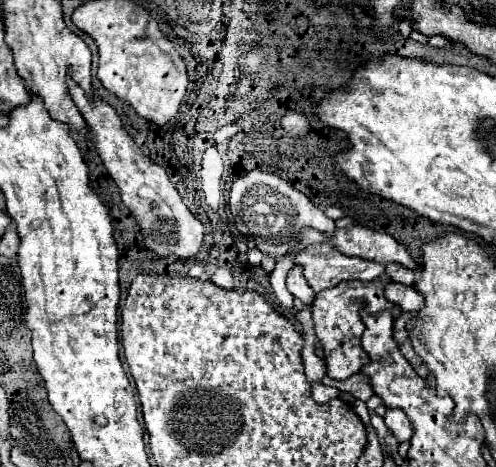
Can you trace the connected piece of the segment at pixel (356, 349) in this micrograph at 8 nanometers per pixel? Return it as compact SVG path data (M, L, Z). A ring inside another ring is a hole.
M383 275L375 281L341 281L339 285L325 289L315 295L315 301L311 303L311 317L313 317L313 329L317 339L323 345L325 353L325 367L327 375L331 379L347 379L353 373L357 373L365 363L369 363L367 353L361 349L361 333L365 329L361 321L361 309L365 307L369 313L379 313L389 309L393 317L401 313L401 309L393 303L389 303L383 297L383 287L389 283L389 277Z

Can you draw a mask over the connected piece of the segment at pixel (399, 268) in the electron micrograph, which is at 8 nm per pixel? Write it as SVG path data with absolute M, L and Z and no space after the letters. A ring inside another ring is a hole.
M389 263L385 266L385 272L395 283L412 285L419 279L420 272L412 271L398 263ZM408 277L408 278L407 278Z

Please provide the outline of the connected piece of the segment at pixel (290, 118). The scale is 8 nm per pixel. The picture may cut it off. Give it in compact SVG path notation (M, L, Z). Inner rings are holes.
M287 109L285 117L281 117L281 127L291 139L299 139L309 133L309 119L297 109Z

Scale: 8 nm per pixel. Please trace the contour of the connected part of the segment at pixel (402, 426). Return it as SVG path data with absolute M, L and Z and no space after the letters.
M387 411L383 421L385 421L389 433L393 433L399 443L405 443L405 441L411 439L413 429L411 429L409 419L407 419L407 415L403 411Z

